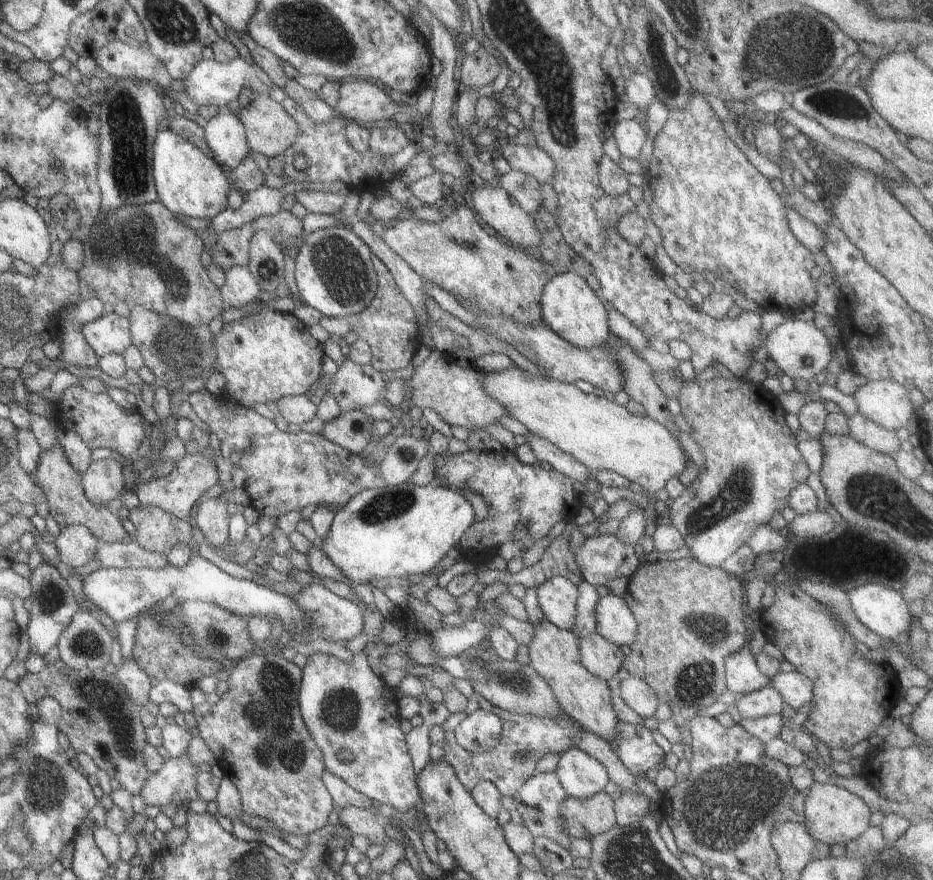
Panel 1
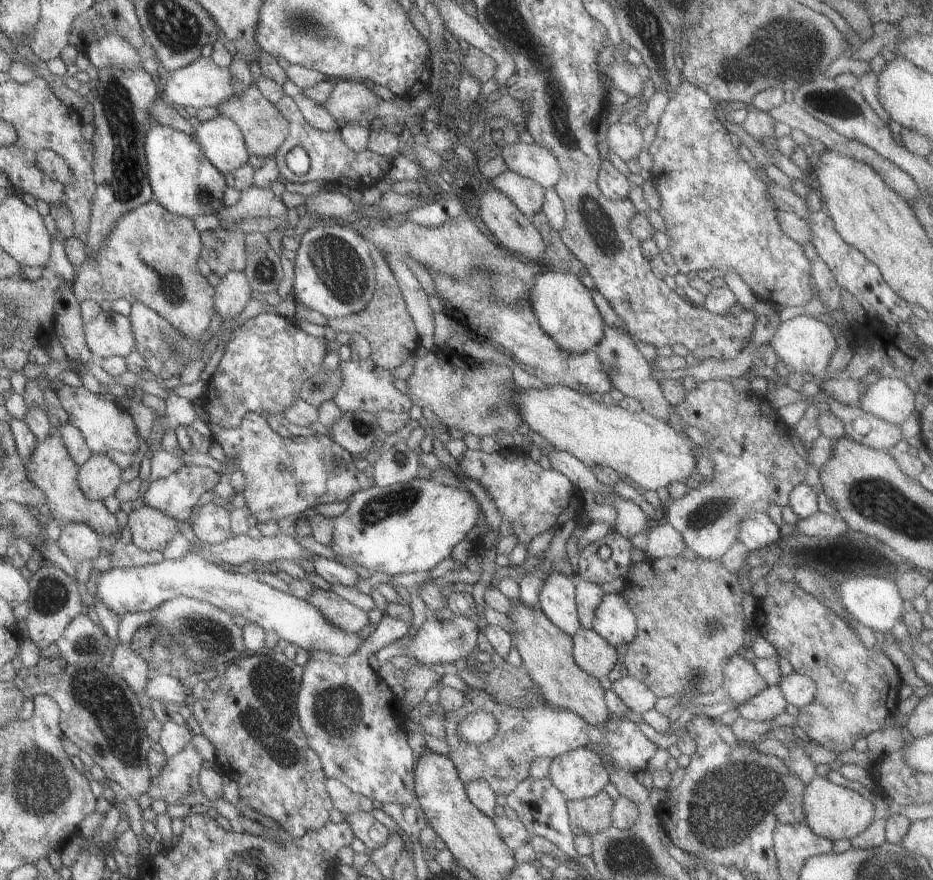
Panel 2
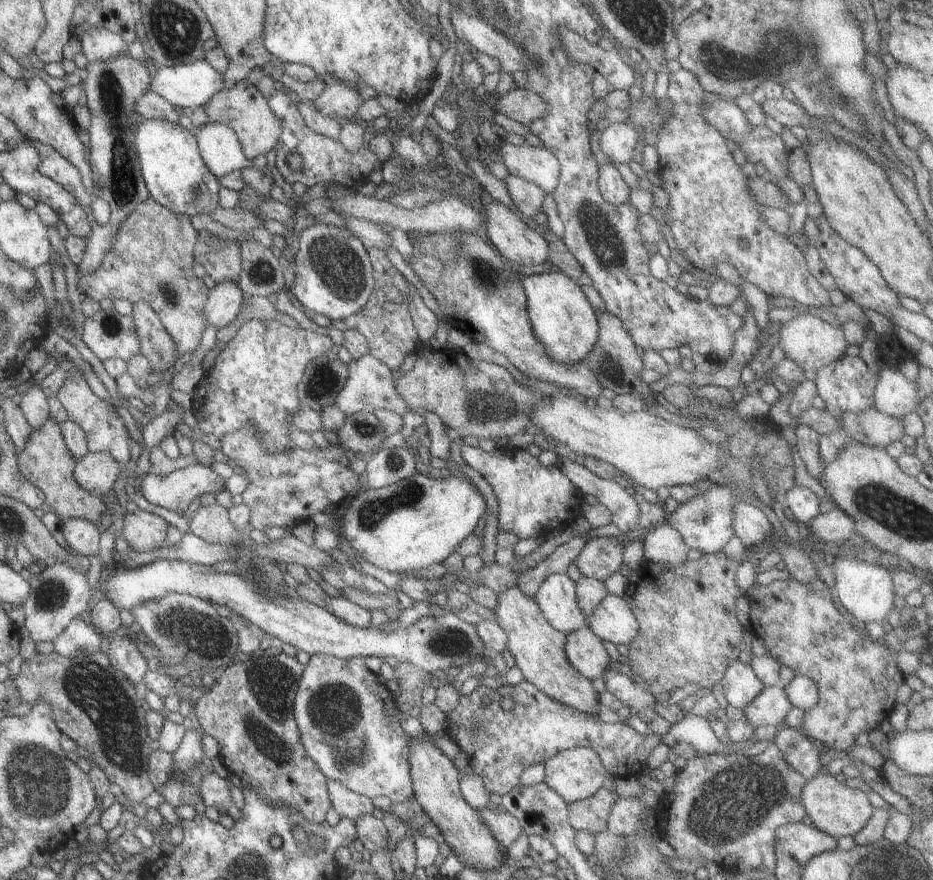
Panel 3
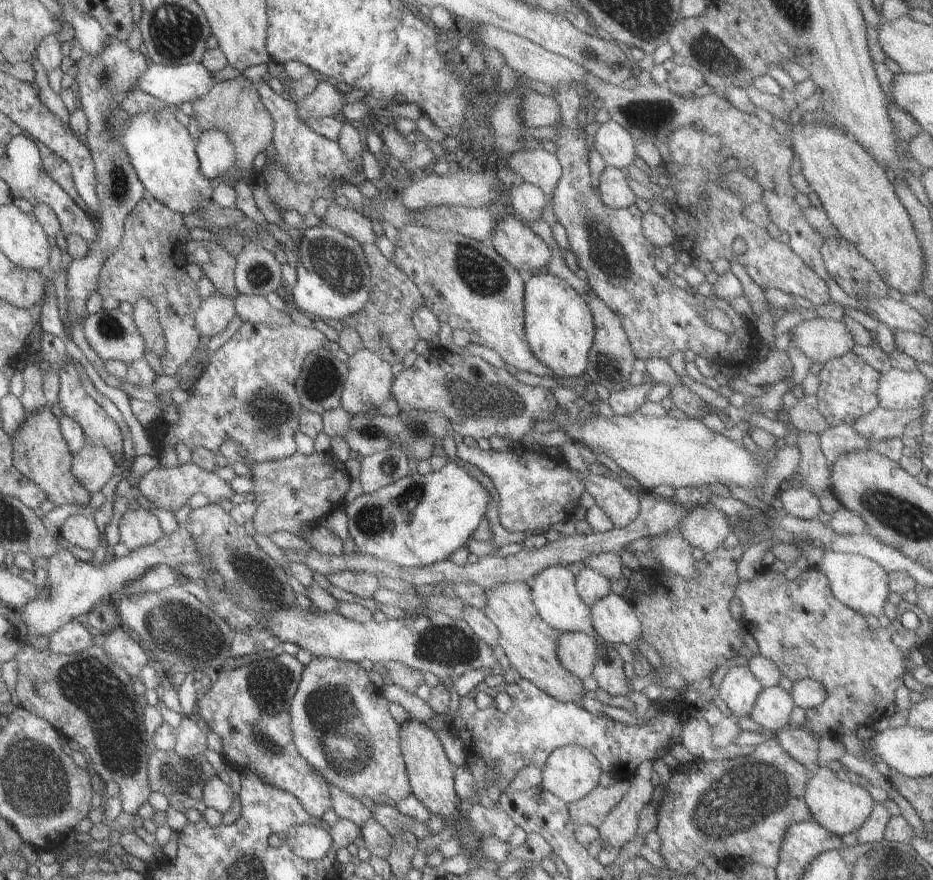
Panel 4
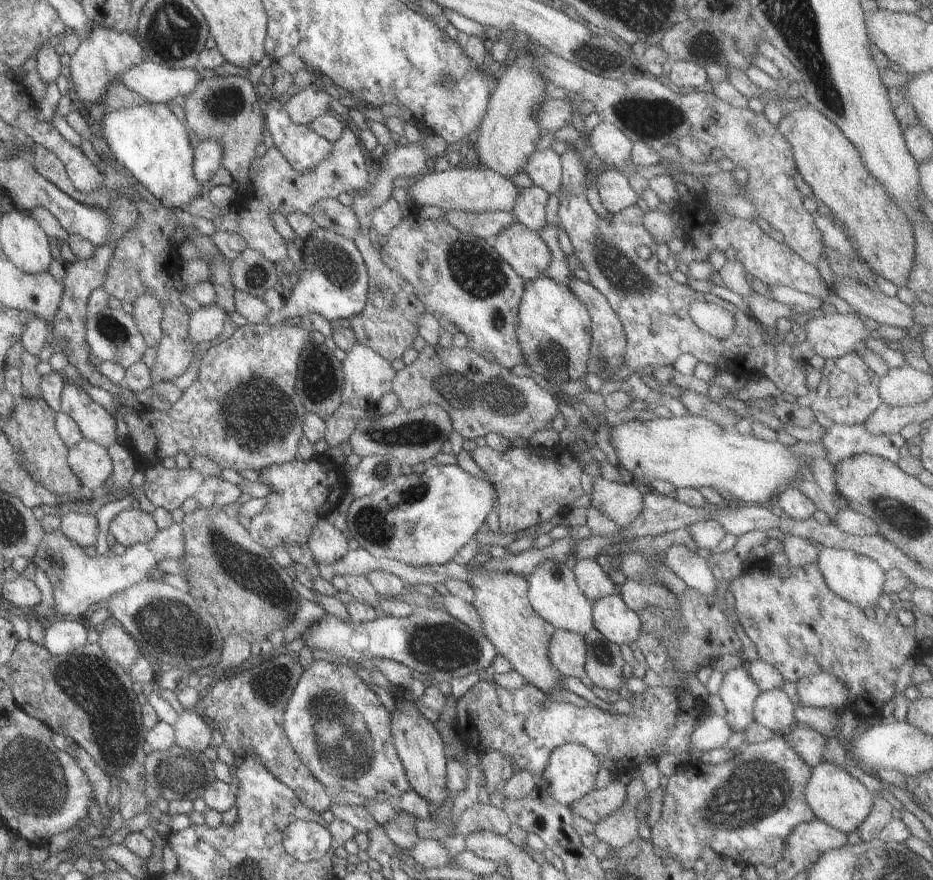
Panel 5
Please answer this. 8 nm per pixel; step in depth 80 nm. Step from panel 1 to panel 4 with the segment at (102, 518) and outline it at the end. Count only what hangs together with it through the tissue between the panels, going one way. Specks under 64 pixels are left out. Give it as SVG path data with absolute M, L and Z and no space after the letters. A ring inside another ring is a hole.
M49 408L24 410L25 418L19 422L17 430L9 434L12 444L13 467L35 484L54 506L61 504L87 504L90 494L73 478L70 472L71 455L59 432L58 419Z

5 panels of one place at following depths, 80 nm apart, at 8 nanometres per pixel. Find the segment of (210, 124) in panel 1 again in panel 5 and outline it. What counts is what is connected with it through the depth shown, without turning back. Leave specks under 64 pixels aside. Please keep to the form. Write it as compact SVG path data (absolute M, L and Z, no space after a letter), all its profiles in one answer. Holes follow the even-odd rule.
M201 140L193 149L191 172L199 183L207 183L214 172L221 167L223 150L215 140Z

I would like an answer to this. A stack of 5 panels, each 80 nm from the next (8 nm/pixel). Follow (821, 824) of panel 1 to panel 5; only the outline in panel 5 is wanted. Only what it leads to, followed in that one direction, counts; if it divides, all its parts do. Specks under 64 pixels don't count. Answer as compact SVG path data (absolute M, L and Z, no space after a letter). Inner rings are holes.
M819 762L810 770L804 788L805 803L813 812L814 819L829 824L835 830L847 835L856 830L871 811L873 795L857 779L831 762Z

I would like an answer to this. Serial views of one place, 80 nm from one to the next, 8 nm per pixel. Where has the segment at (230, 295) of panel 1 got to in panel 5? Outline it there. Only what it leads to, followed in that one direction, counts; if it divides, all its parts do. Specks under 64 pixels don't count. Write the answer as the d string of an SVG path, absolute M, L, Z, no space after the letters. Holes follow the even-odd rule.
M215 303L200 306L191 312L187 322L187 338L193 346L203 342L214 342L214 338L222 330L223 322L229 315L226 310L215 306Z

